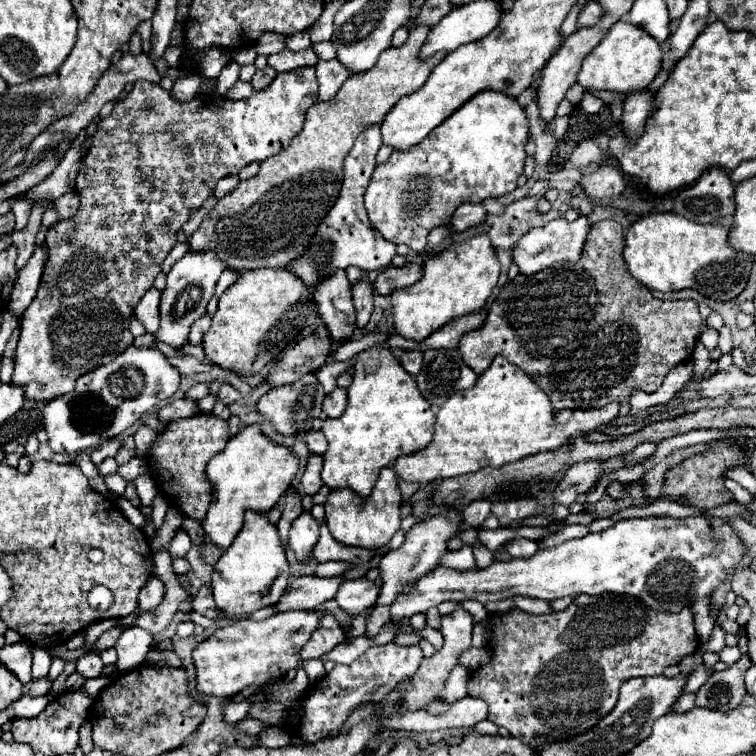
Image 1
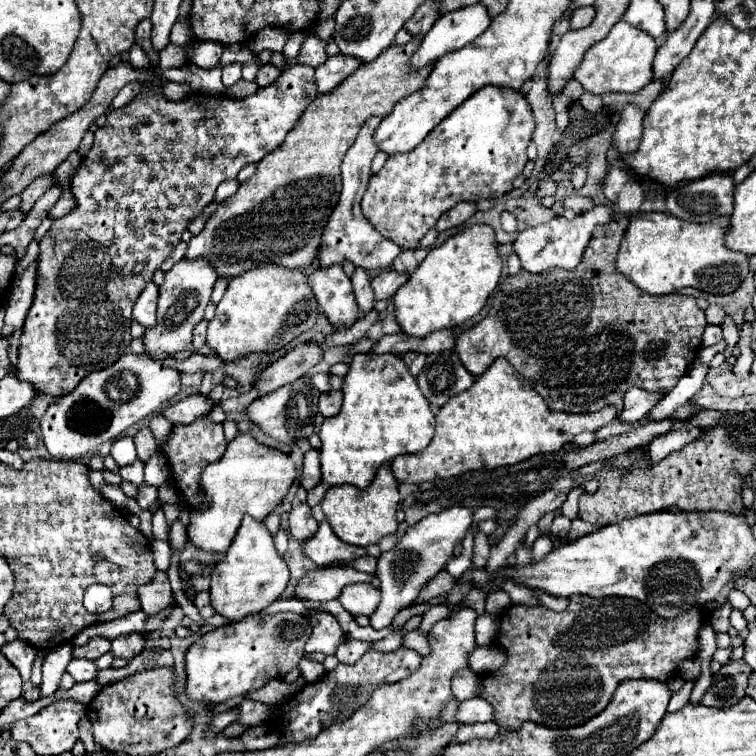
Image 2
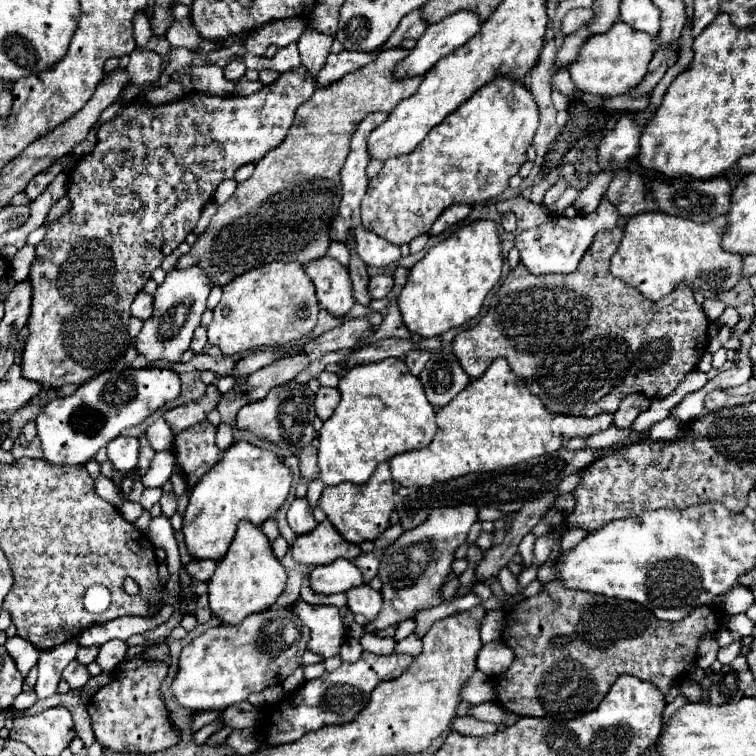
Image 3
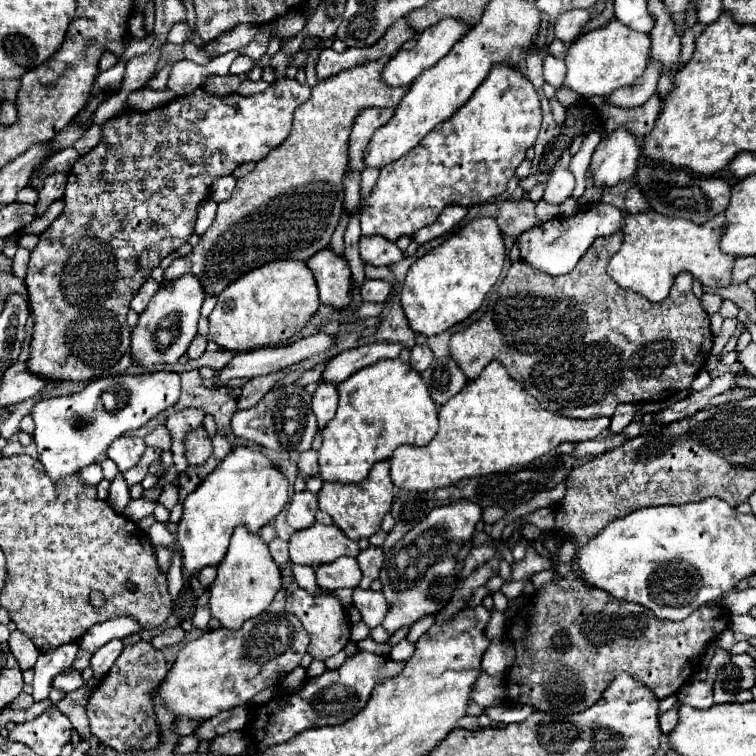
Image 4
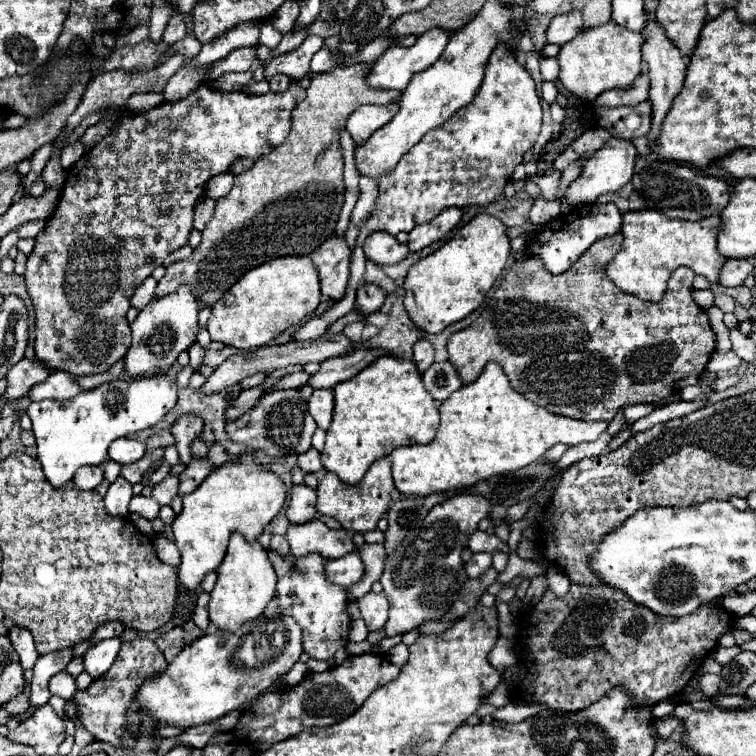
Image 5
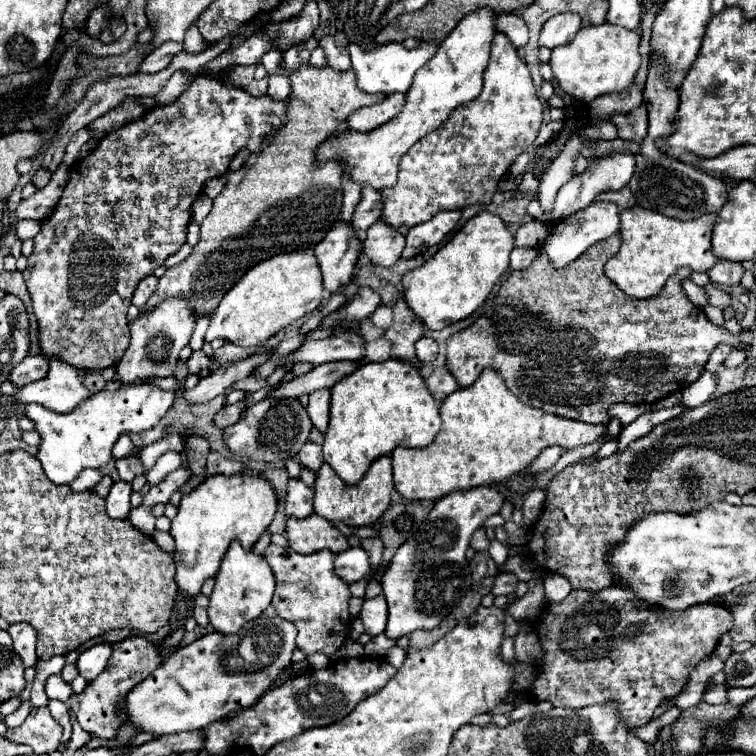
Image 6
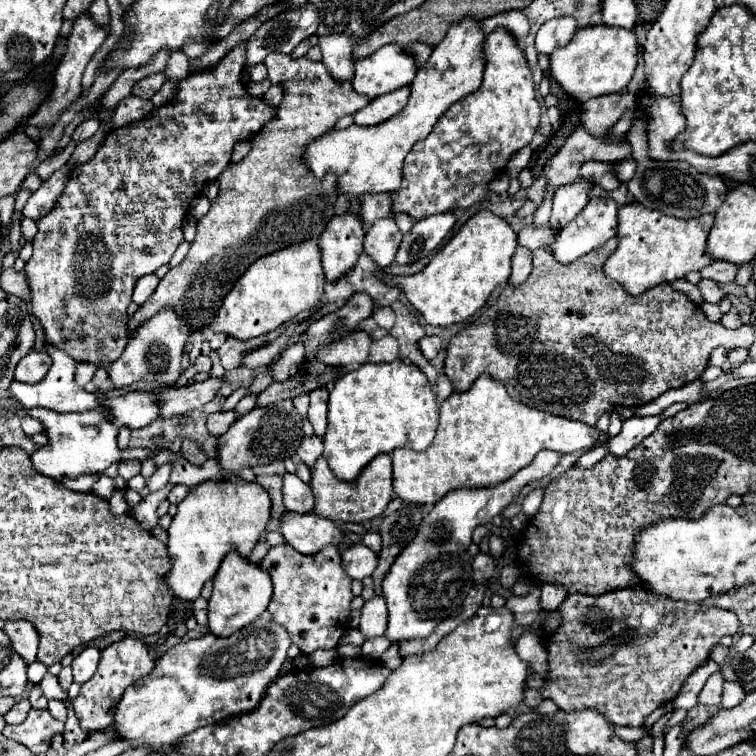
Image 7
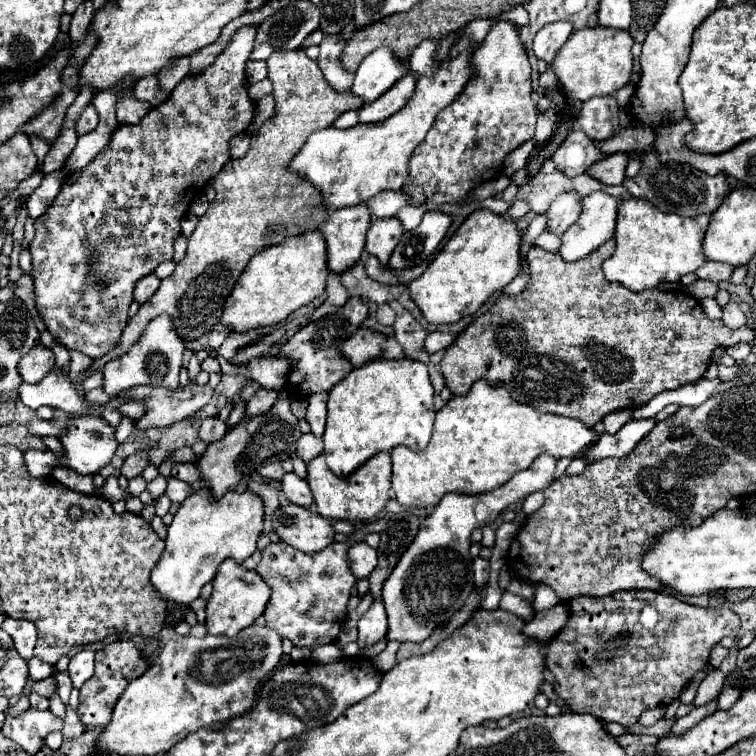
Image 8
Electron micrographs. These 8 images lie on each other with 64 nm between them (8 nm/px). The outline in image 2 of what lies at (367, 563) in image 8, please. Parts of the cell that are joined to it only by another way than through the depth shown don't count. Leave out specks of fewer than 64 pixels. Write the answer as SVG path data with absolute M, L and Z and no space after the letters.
M340 564L340 566L324 566L310 570L296 588L296 598L308 598L308 600L334 600L340 596L342 588L358 582L370 582L370 574L358 572L352 566Z

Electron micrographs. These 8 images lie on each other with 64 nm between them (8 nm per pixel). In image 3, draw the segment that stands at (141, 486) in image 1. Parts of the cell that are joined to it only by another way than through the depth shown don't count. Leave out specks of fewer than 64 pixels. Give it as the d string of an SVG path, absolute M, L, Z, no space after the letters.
M146 488L142 492L142 498L140 498L140 504L146 504L146 510L150 510L162 496L162 488Z

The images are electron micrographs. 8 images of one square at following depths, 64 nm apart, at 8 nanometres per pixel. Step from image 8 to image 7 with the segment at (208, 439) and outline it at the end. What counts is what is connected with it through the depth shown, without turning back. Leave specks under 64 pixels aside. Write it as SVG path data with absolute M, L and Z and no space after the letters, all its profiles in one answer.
M230 410L230 412L214 412L214 414L208 416L206 428L208 428L210 436L220 438L220 436L230 428L230 424L232 424L234 420L236 420L236 418L234 418L234 412L232 412L232 410Z

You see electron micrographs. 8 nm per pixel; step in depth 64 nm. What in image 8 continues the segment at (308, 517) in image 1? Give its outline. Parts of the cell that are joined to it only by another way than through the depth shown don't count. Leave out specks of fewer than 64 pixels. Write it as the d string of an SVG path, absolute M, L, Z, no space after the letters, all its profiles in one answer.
M294 472L284 474L282 478L282 486L284 486L284 494L288 498L288 502L298 504L298 506L310 506L312 500L312 492L308 488L308 482L300 476L296 476Z

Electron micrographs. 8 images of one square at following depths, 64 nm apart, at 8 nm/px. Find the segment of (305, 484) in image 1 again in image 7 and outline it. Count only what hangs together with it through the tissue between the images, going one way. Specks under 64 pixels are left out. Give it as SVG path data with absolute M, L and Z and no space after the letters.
M304 436L302 442L300 442L300 448L298 448L298 456L300 460L306 464L306 466L312 466L316 462L318 456L322 456L322 438L318 436Z

